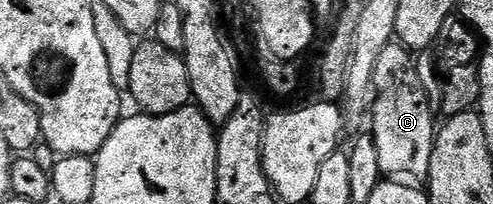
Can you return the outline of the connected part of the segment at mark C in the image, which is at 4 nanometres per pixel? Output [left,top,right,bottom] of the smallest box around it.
[371,43,435,179]

